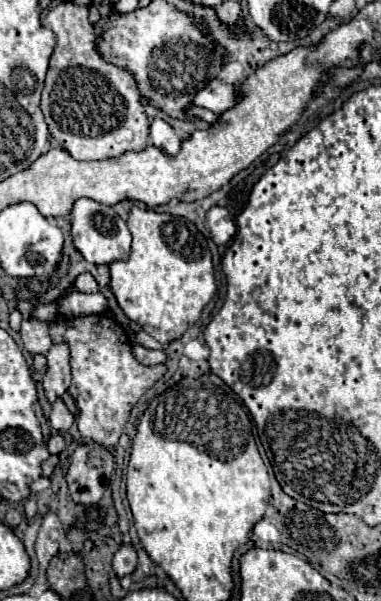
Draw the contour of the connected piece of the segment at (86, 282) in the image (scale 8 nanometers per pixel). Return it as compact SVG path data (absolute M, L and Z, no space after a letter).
M82 273L78 277L80 279L74 281L74 285L76 285L78 291L82 291L82 293L98 293L98 283L92 279L90 273Z

